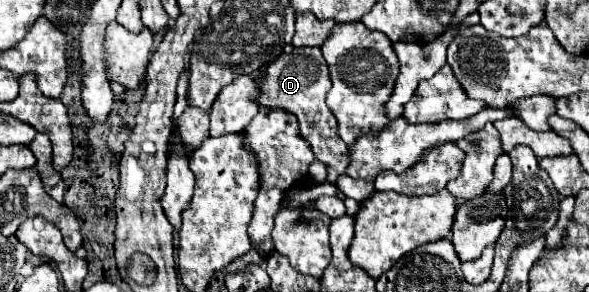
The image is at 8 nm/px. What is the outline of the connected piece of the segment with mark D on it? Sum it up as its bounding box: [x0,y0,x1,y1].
[254,46,348,182]

